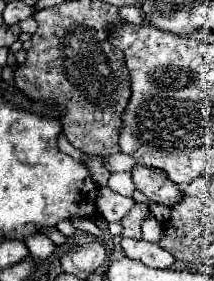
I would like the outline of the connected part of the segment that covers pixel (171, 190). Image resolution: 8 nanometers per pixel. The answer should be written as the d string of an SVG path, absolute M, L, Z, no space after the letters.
M135 165L131 169L131 177L137 191L141 191L151 203L173 207L181 201L181 189L173 181L169 181L163 171Z

